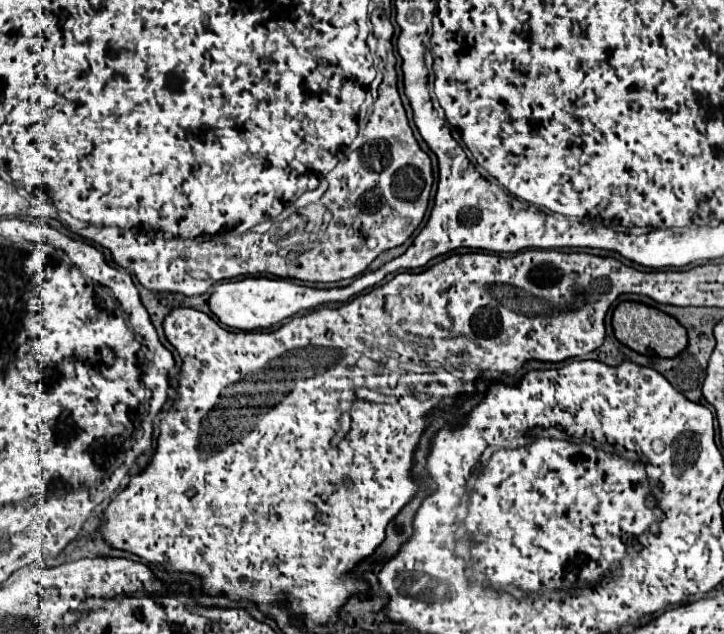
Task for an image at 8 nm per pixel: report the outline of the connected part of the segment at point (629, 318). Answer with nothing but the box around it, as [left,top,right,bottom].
[613,302,687,358]

